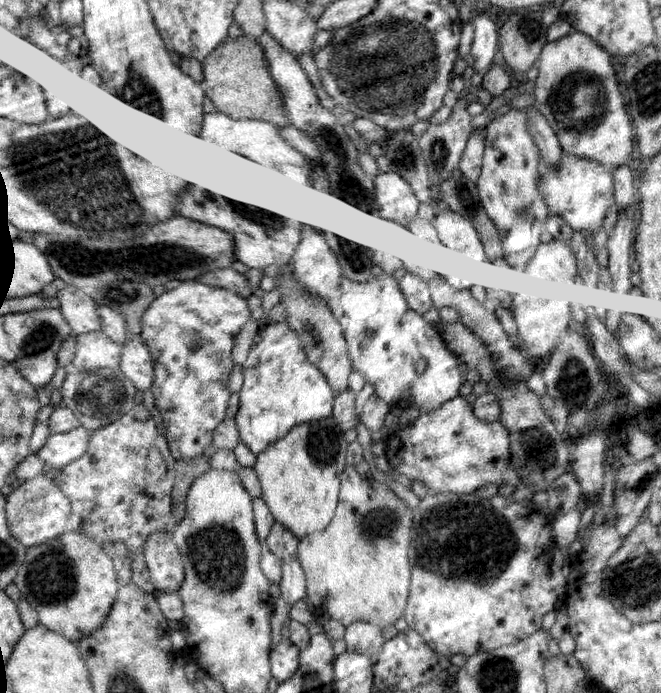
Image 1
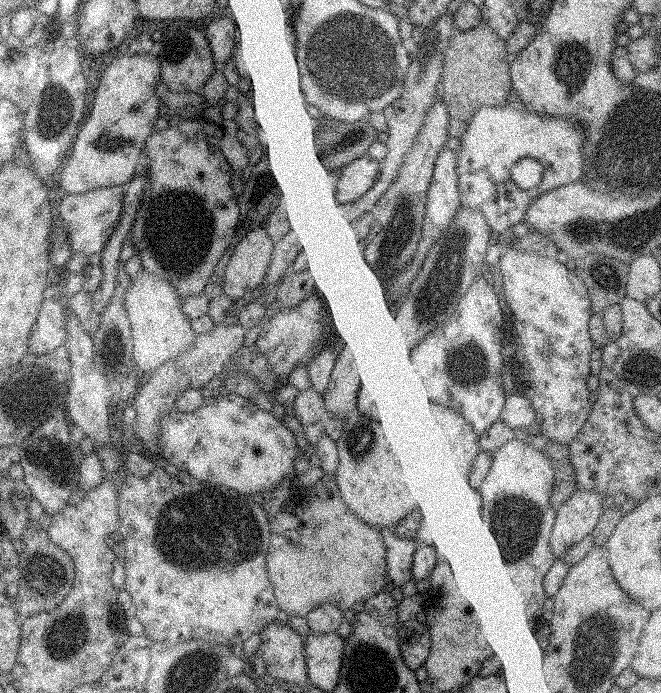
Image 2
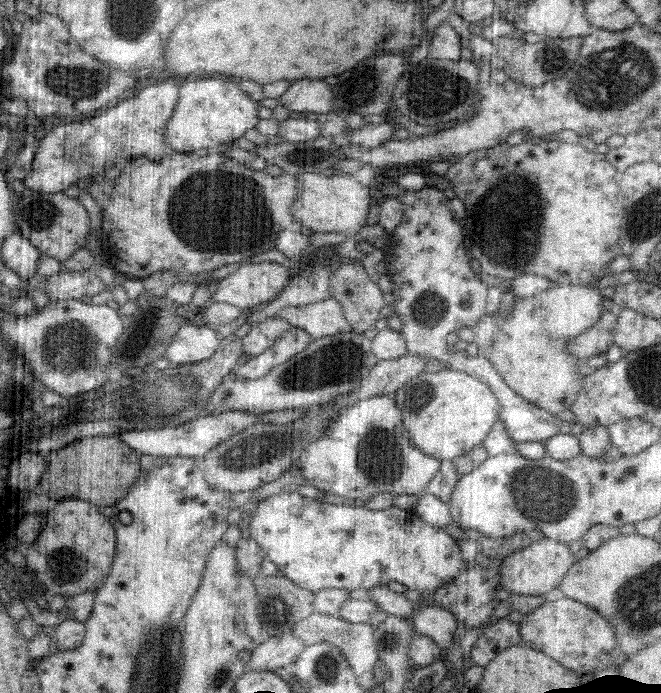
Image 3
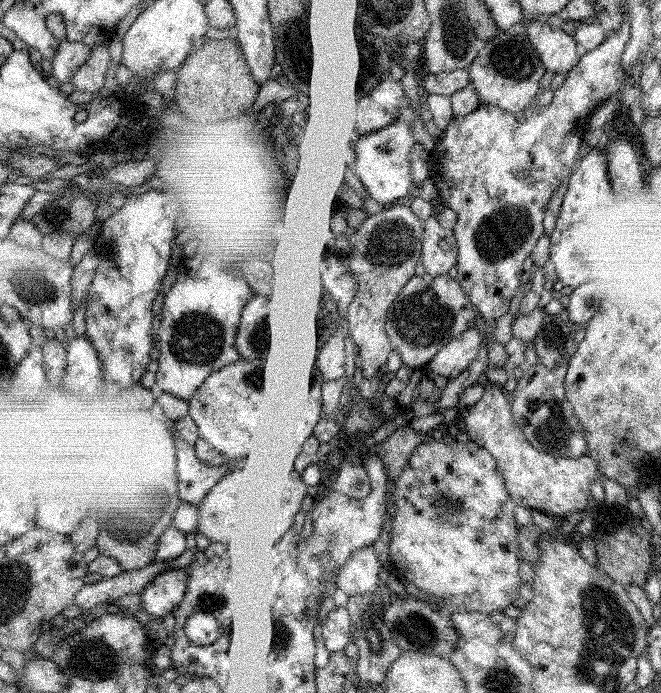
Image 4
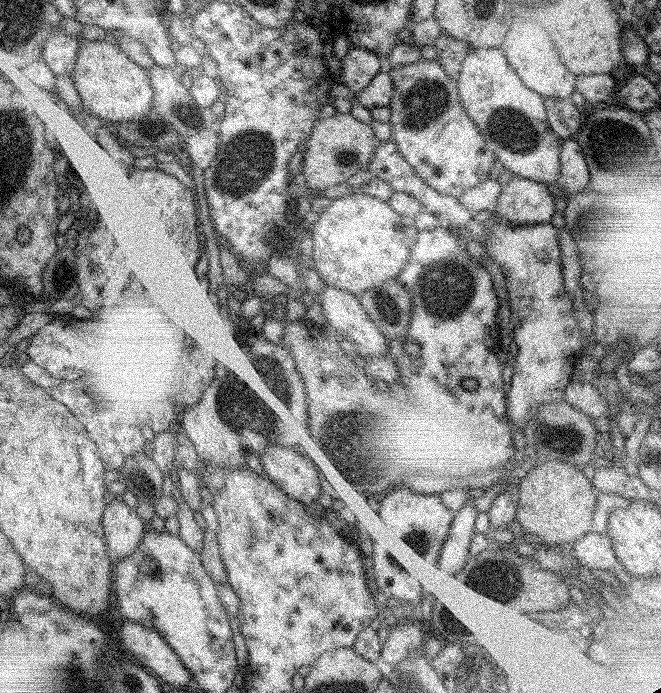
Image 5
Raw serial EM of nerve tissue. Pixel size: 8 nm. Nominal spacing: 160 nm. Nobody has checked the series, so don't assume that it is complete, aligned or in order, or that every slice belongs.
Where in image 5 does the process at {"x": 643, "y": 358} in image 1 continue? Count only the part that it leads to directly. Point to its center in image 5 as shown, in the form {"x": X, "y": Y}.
{"x": 123, "y": 526}

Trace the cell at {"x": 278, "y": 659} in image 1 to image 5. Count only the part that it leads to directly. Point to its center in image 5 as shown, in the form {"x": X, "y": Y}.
{"x": 359, "y": 67}

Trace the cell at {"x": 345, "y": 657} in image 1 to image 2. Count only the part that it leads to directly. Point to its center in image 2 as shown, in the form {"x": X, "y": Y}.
{"x": 323, "y": 652}

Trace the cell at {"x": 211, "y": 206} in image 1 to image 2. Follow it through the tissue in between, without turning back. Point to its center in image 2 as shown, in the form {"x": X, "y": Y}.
{"x": 496, "y": 137}

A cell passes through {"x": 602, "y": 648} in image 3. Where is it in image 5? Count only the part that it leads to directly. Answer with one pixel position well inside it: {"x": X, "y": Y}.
{"x": 536, "y": 66}

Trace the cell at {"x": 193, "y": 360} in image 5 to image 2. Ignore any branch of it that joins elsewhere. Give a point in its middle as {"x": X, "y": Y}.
{"x": 160, "y": 332}

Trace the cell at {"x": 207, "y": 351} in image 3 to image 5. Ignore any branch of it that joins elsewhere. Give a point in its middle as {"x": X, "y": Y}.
{"x": 415, "y": 529}

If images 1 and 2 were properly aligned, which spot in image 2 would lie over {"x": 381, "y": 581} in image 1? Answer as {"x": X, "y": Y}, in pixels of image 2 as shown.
{"x": 302, "y": 573}

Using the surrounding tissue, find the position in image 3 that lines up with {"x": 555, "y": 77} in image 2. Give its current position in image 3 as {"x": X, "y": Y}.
{"x": 90, "y": 552}

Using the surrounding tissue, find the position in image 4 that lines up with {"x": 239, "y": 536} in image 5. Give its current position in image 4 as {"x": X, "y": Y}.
{"x": 510, "y": 242}

